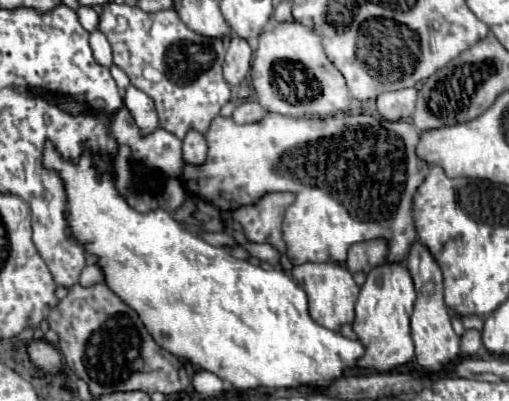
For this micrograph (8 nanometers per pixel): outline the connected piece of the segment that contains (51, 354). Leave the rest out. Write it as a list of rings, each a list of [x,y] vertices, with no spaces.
[[[31,341],[29,357],[39,367],[39,373],[57,373],[61,369],[61,355],[47,341]]]

